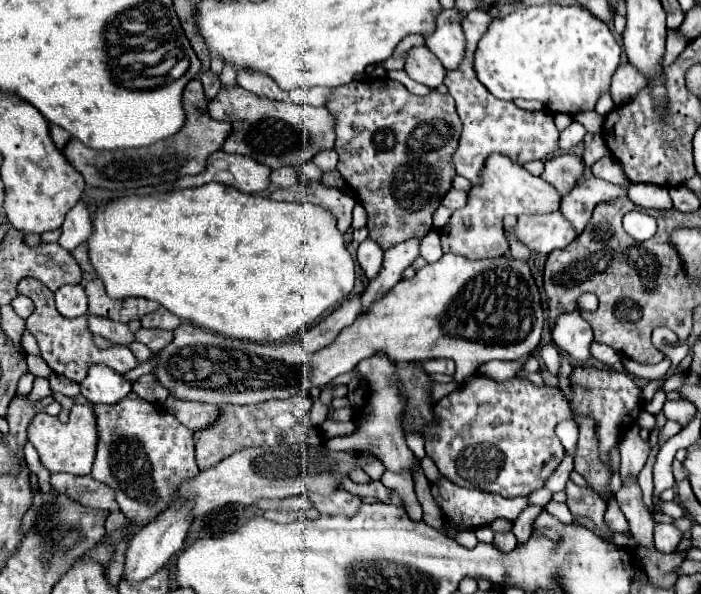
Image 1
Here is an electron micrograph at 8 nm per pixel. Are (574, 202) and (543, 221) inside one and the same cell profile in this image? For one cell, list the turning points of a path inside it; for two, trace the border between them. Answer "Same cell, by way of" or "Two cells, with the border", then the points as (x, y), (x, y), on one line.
Two cells, with the border (559, 209), (560, 212), (572, 223), (573, 229), (576, 229), (577, 235)

